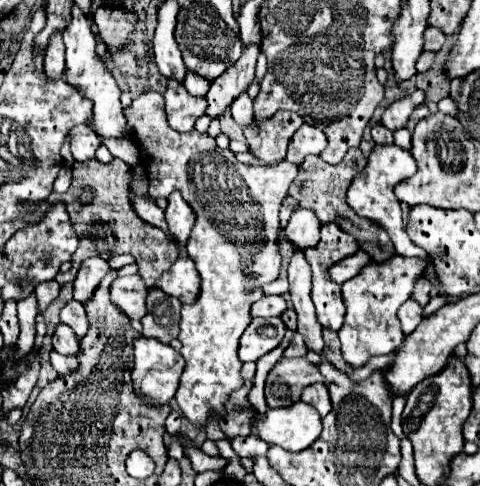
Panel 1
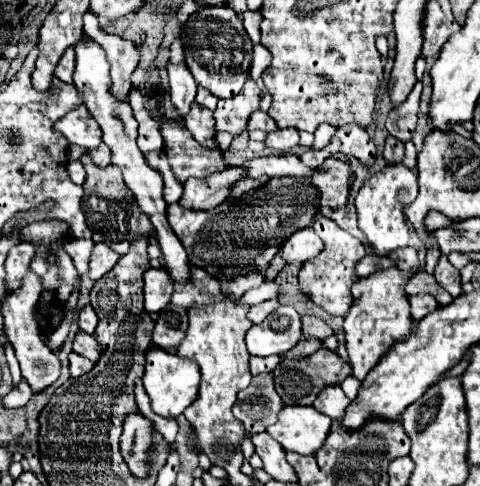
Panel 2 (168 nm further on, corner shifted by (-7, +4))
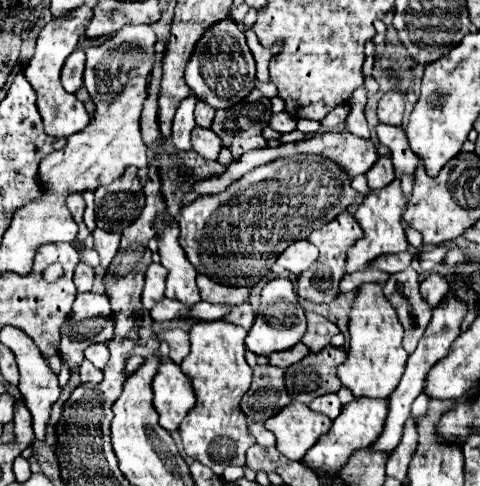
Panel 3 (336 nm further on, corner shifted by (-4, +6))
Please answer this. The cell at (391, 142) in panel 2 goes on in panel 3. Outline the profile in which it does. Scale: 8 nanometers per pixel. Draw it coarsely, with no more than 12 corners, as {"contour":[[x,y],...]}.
{"contour":[[380,156],[366,174],[372,190],[394,180],[390,156]]}

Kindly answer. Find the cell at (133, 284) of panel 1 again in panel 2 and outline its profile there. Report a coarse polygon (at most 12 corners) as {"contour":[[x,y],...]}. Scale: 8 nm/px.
{"contour":[[167,270],[143,274],[145,310],[159,312],[171,300],[173,282]]}

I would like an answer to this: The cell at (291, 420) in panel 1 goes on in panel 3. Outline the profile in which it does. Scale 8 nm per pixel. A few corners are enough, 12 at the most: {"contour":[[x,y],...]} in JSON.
{"contour":[[290,402],[264,424],[298,462],[332,420]]}

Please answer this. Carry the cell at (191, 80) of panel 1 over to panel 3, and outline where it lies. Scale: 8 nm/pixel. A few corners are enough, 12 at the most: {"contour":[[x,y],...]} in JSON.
{"contour":[[206,102],[196,104],[196,124],[210,128],[214,108]]}

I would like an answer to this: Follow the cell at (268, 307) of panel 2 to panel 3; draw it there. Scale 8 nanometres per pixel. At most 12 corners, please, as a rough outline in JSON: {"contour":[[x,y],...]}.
{"contour":[[248,302],[234,306],[224,320],[250,330],[254,324]]}

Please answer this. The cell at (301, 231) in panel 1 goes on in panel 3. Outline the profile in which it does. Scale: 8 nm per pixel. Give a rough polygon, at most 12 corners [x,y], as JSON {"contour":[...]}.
{"contour":[[308,240],[290,244],[278,264],[300,276],[318,256]]}

